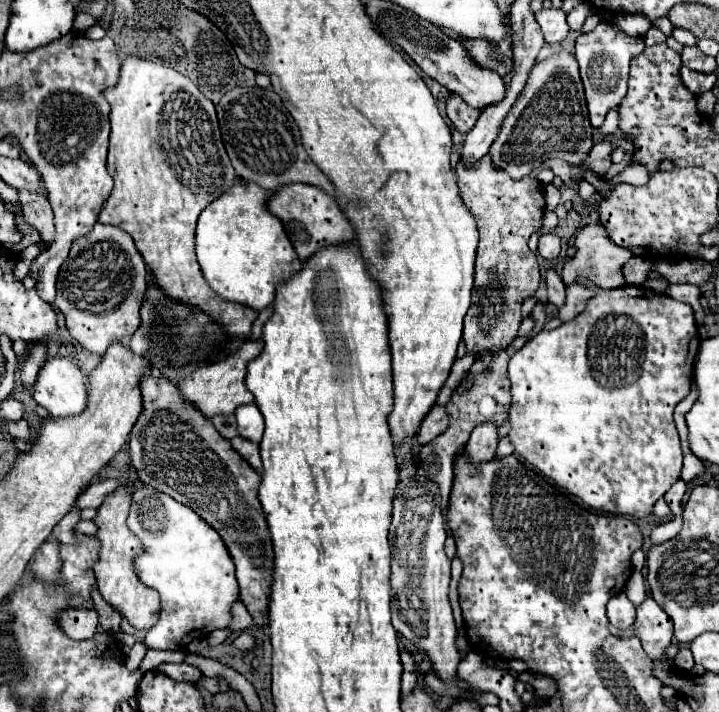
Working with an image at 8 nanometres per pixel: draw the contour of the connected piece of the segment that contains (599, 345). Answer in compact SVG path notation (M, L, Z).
M587 278L577 280L579 284L591 288L597 292L595 298L591 298L585 306L585 310L575 316L575 320L555 328L555 330L545 330L537 336L533 336L521 350L517 350L509 362L509 380L511 380L511 394L513 402L509 408L509 422L511 422L511 432L509 438L515 446L515 454L521 456L525 462L531 466L539 468L545 476L553 478L561 488L569 490L573 496L581 498L587 506L599 510L599 512L609 512L609 514L621 514L621 516L631 516L631 518L645 518L653 512L655 502L681 478L681 466L683 466L683 452L681 452L681 442L679 434L673 422L673 410L675 406L689 394L691 382L693 382L693 368L699 352L699 332L697 324L693 318L693 308L685 302L677 302L665 294L649 294L645 288L639 286L621 286L613 290L603 290L589 282Z

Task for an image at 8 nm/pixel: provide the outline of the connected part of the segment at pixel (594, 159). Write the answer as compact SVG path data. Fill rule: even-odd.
M599 142L591 148L589 156L587 156L587 170L591 170L595 176L605 176L605 172L609 170L611 166L611 160L609 160L609 154L615 146L609 144L609 142Z

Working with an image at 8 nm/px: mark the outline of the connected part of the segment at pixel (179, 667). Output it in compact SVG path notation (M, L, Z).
M165 662L159 666L159 670L163 674L167 674L169 678L177 680L177 682L197 682L201 678L201 672L195 668L195 666L189 666L185 662L181 664L171 664L171 662Z

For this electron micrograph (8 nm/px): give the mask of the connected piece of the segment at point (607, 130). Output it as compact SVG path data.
M615 108L615 110L611 110L611 112L607 114L605 124L601 124L599 132L601 132L603 136L611 136L611 134L615 134L615 130L617 130L617 122L619 122L619 116L617 116L617 108Z

